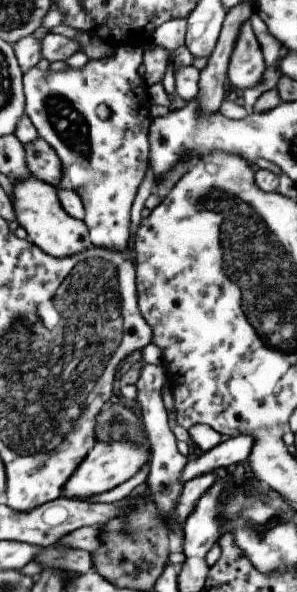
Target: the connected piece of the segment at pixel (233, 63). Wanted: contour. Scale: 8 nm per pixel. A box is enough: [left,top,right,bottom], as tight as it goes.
[228,21,265,91]

